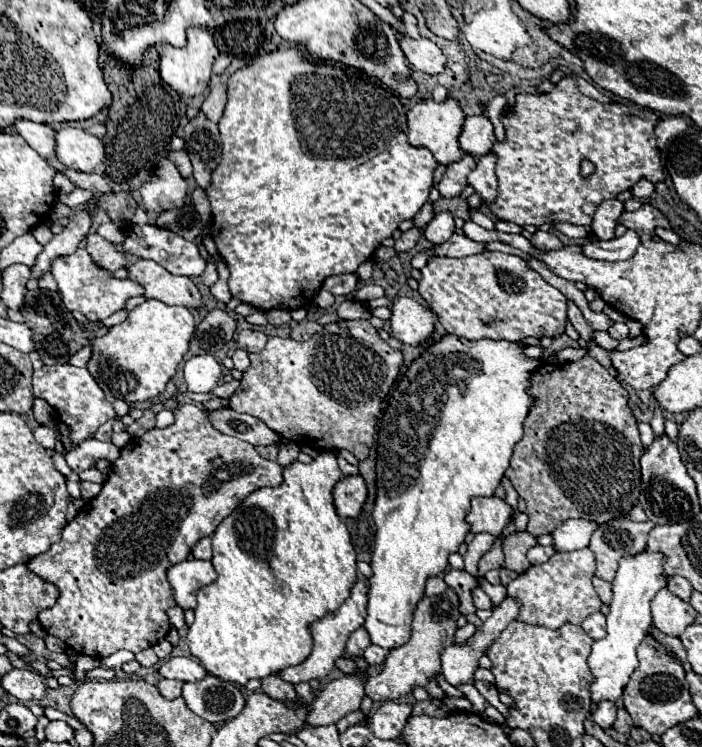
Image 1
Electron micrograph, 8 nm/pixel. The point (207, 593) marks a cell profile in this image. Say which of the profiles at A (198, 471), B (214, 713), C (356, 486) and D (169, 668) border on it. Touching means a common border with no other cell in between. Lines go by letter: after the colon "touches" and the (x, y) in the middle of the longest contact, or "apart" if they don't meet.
A: touches (246, 497)
B: touches (224, 679)
C: touches (332, 499)
D: touches (200, 662)

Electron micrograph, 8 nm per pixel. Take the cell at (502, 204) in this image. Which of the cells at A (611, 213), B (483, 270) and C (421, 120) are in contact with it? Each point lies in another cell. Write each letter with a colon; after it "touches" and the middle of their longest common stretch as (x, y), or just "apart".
A: touches (598, 205)
B: apart
C: apart

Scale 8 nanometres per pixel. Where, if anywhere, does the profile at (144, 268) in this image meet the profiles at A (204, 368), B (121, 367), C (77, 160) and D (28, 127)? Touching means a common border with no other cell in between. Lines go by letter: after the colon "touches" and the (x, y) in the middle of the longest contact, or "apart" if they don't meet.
A: apart
B: touches (170, 305)
C: apart
D: apart

